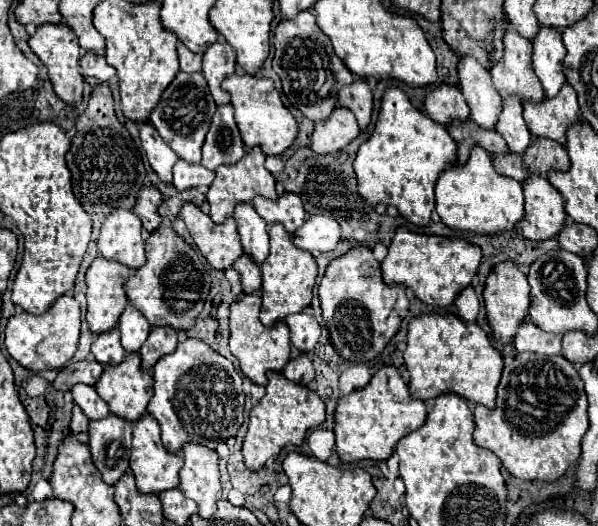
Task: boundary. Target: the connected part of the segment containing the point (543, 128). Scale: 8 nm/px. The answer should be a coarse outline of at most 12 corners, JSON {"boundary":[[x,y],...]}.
{"boundary":[[576,91],[524,103],[530,133],[566,143],[578,119]]}

